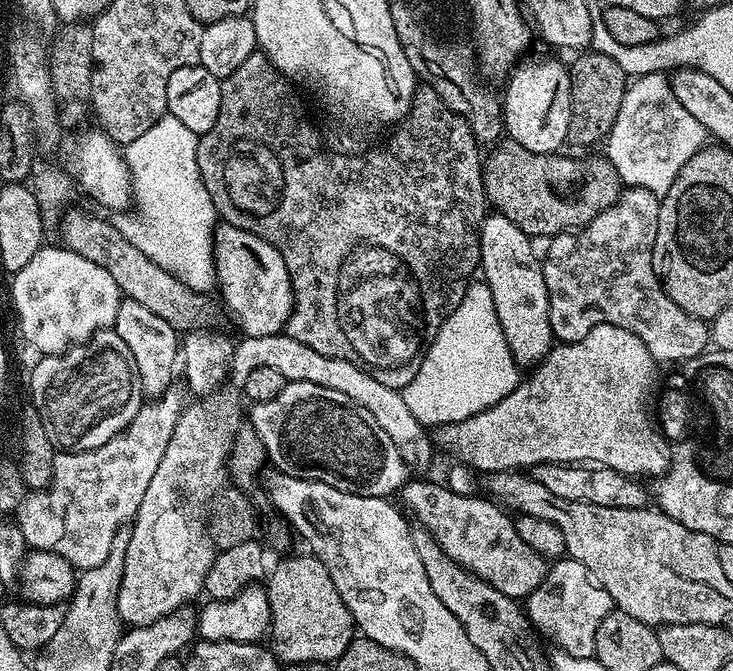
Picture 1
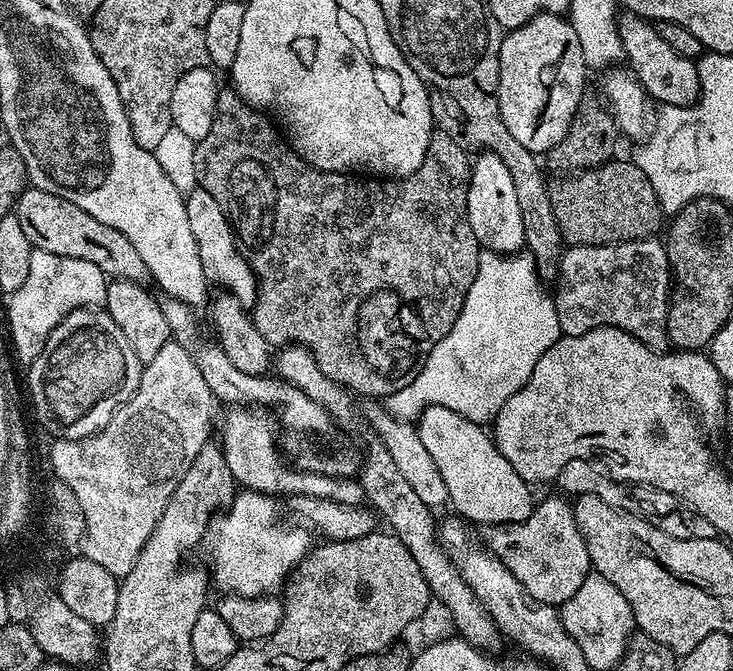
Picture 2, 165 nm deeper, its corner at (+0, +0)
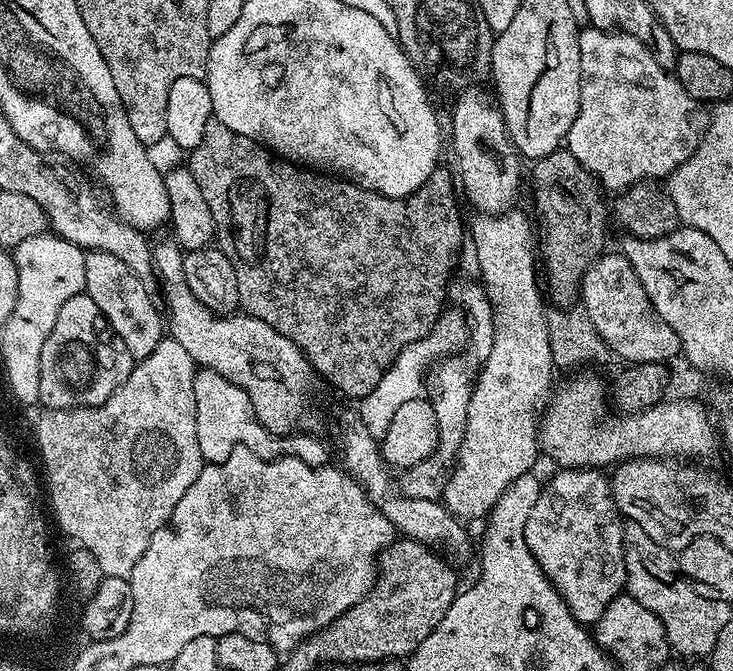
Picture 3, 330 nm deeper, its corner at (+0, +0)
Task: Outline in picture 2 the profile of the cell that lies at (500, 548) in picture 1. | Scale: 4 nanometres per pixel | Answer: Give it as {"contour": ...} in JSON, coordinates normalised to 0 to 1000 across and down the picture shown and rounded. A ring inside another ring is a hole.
{"contour":[[[757,738],[745,741],[738,751],[735,747],[723,772],[667,785],[663,815],[685,836],[696,855],[701,855],[701,861],[707,861],[707,867],[712,867],[730,894],[763,903],[783,891],[809,844],[794,790],[789,790],[784,756],[768,738]]]}

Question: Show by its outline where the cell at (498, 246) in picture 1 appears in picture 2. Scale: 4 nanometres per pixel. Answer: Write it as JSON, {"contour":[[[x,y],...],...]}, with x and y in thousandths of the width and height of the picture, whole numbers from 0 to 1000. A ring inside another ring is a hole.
{"contour":[[[656,225],[644,238],[644,264],[638,279],[638,323],[641,343],[652,355],[656,371],[697,379],[715,370],[712,313],[707,307],[707,288],[701,285],[701,265],[673,227]]]}

